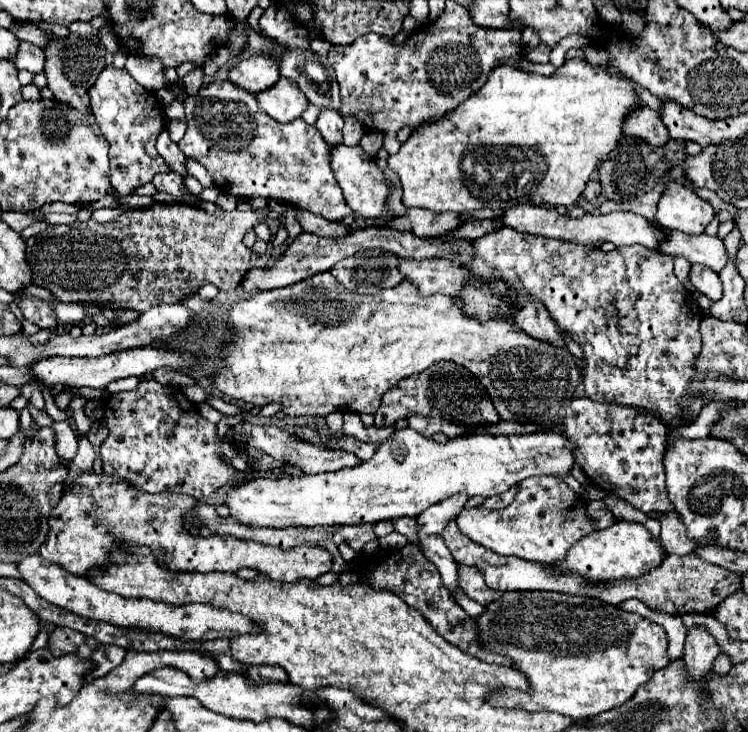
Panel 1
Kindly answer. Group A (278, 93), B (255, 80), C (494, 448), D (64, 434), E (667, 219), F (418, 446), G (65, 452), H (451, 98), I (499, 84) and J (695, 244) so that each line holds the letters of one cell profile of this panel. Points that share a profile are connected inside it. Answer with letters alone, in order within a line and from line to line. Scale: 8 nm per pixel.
A
B
C F
D G
E
H
I
J

